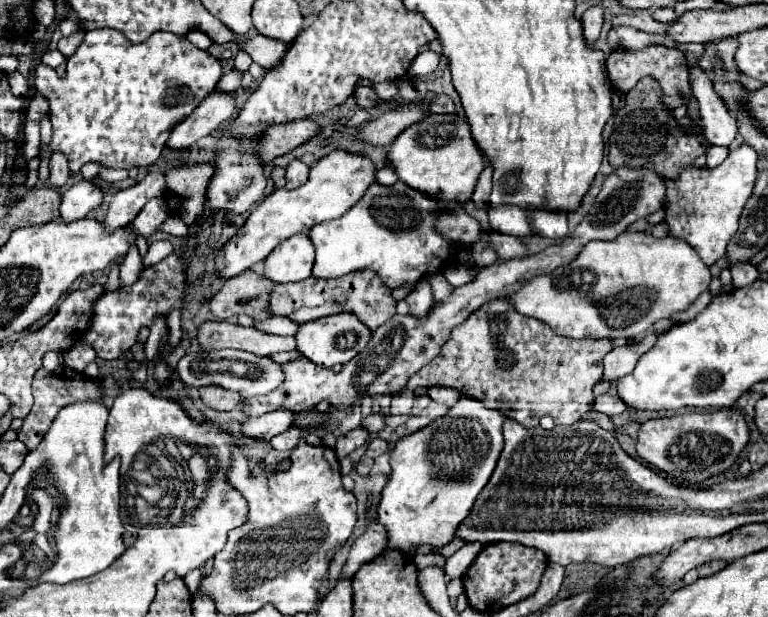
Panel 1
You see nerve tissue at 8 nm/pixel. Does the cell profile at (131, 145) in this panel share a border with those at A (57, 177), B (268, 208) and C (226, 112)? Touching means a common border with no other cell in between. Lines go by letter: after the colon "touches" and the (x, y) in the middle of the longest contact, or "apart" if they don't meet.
A: touches (66, 158)
B: apart
C: touches (187, 116)

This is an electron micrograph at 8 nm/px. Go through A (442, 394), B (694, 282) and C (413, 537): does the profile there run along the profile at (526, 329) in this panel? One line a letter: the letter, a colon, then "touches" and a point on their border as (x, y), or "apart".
A: touches (445, 386)
B: touches (550, 327)
C: touches (484, 404)

